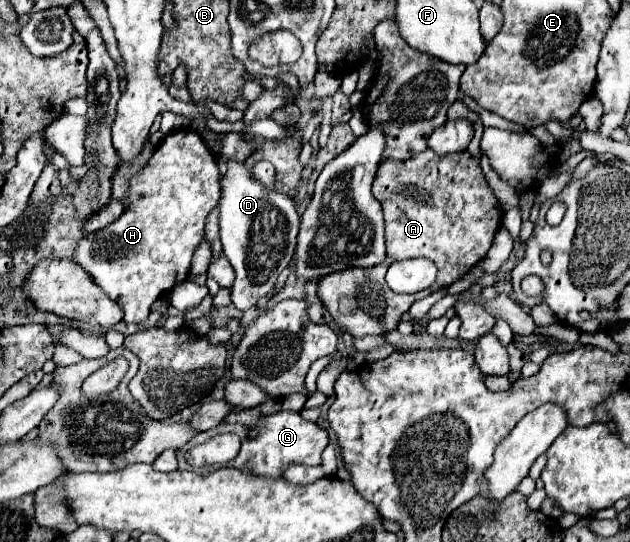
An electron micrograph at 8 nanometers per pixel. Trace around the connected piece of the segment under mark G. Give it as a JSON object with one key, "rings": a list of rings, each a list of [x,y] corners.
{"rings":[[[282,410],[278,414],[266,416],[260,422],[260,432],[256,438],[248,436],[246,426],[242,424],[220,424],[208,432],[198,434],[198,438],[194,438],[194,442],[190,442],[192,446],[202,444],[202,440],[210,440],[216,434],[226,434],[226,432],[236,432],[242,438],[242,450],[240,454],[228,462],[226,466],[234,466],[234,468],[248,468],[254,474],[262,474],[262,476],[272,476],[278,478],[284,474],[284,468],[292,462],[296,464],[306,464],[306,466],[318,466],[322,462],[322,446],[328,444],[328,432],[322,430],[316,422],[304,420],[298,412],[288,412]]]}

